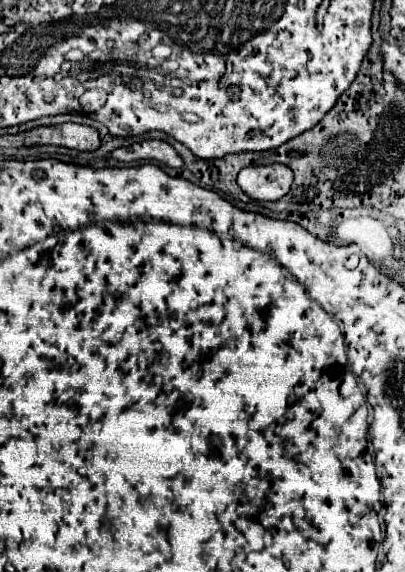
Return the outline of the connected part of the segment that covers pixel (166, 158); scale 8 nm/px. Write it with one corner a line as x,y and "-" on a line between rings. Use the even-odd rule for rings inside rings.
144,140
136,142
132,146
122,146
112,150
112,158
120,162
136,162
136,160
156,160
170,168
180,168
182,158
176,154
176,150
164,142
164,140

